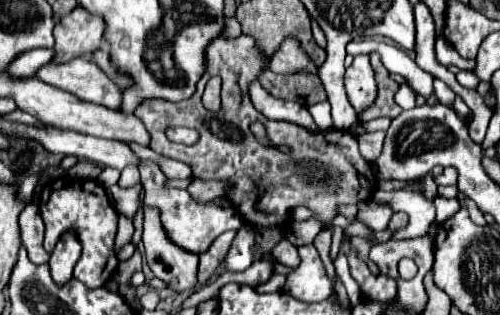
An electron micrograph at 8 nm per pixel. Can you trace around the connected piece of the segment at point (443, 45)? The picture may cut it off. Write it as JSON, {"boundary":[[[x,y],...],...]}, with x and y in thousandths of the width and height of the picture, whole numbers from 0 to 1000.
{"boundary":[[[886,111],[872,124],[870,165],[874,190],[890,213],[910,206],[922,216],[922,222],[946,222],[946,210],[950,210],[948,187],[938,190],[924,184]]]}

